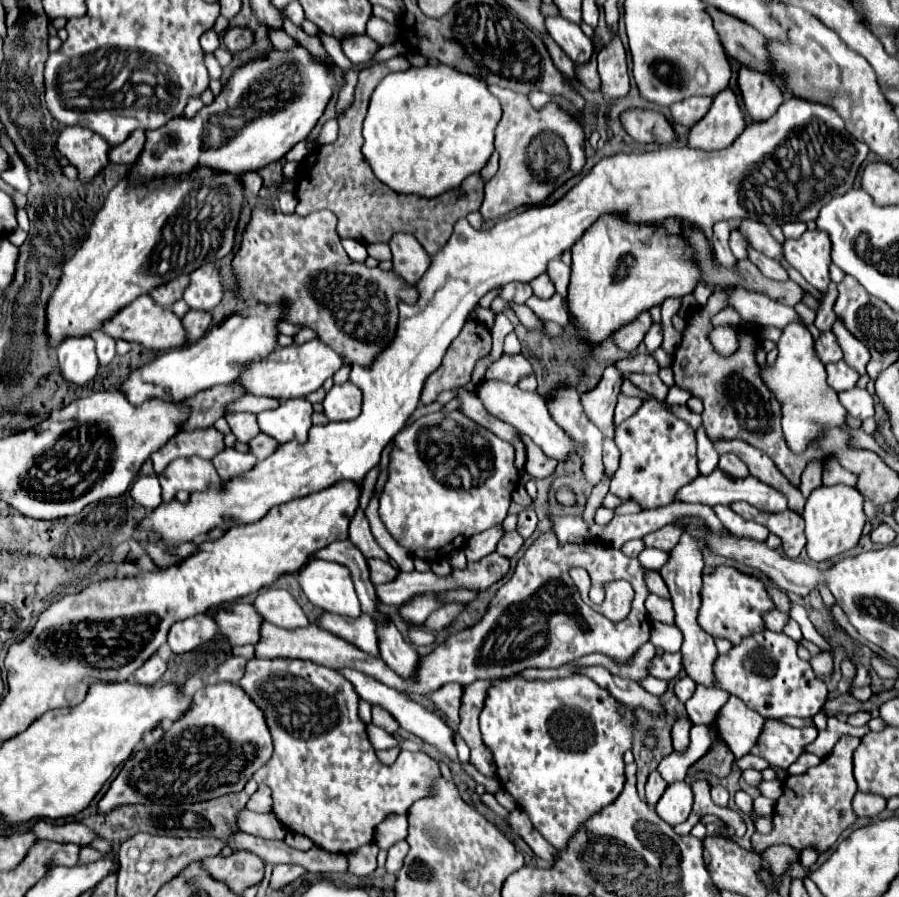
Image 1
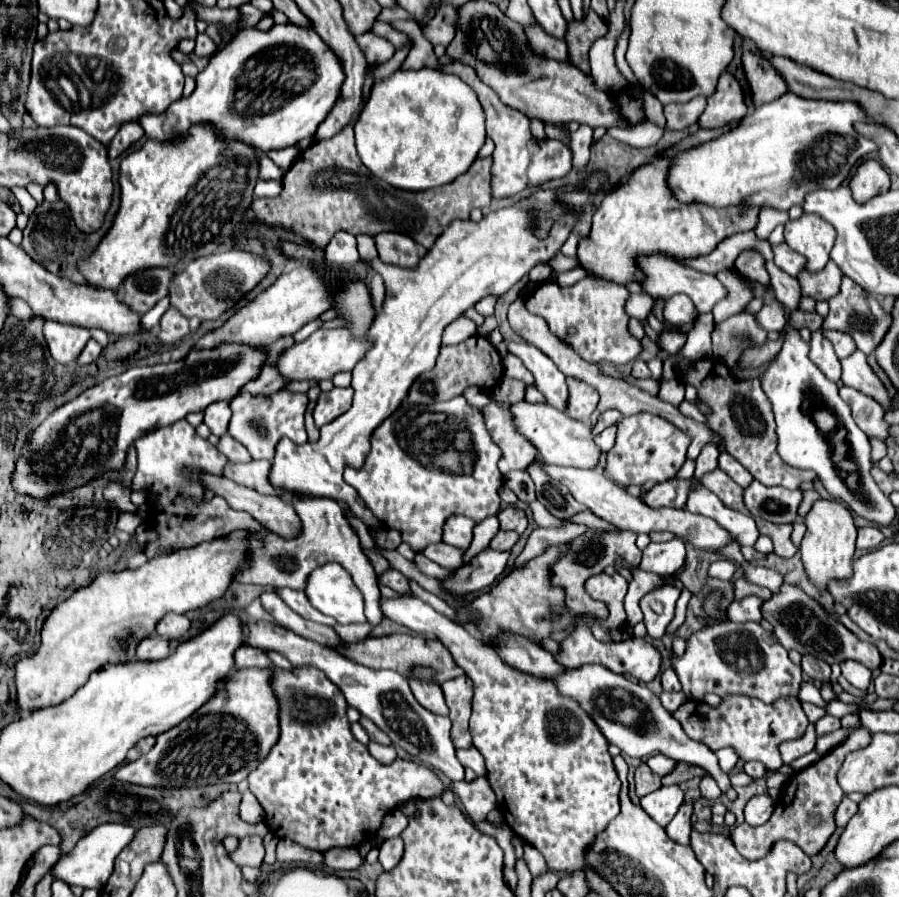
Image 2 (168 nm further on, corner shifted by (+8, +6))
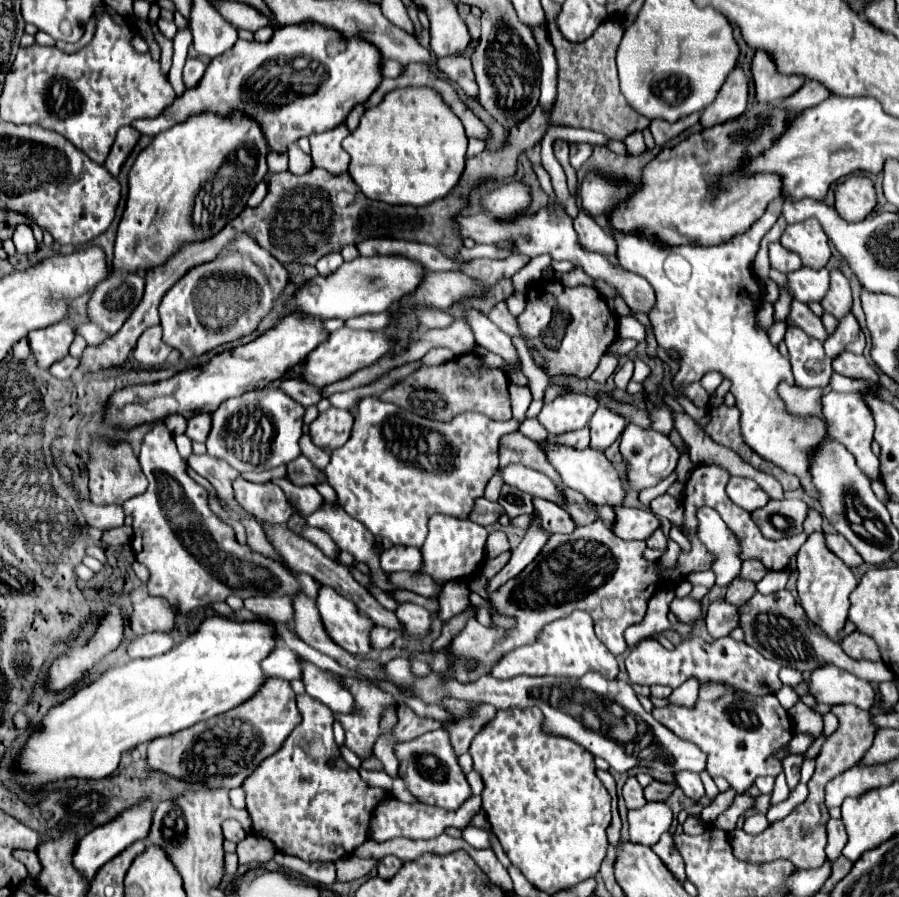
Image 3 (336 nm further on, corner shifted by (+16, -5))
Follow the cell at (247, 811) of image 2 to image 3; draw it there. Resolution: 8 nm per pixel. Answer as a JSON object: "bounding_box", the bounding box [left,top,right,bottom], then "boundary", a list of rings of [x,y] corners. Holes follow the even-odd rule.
{"bounding_box":[222,820,244,842],"boundary":[[[226,820],[224,824],[222,824],[222,830],[224,830],[224,838],[226,840],[232,840],[232,842],[240,842],[242,838],[244,838],[244,830],[242,830],[242,826],[240,826],[240,822],[238,820]]]}

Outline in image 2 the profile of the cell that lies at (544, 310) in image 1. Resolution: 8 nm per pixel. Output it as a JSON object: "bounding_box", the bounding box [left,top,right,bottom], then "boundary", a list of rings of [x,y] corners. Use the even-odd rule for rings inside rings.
{"bounding_box":[526,277,642,365],"boundary":[[[590,277],[570,285],[540,285],[526,297],[526,309],[534,315],[540,315],[550,331],[558,337],[566,337],[572,349],[588,363],[610,361],[614,365],[624,365],[634,361],[642,353],[642,343],[628,331],[628,313],[626,301],[630,291],[622,285],[594,281]]]}

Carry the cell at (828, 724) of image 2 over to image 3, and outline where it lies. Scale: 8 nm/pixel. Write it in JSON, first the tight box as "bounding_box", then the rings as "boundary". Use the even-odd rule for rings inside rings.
{"bounding_box":[782,754,804,790],"boundary":[[[792,754],[792,756],[782,760],[782,772],[786,776],[786,784],[788,784],[790,790],[794,790],[796,784],[800,782],[800,766],[802,766],[802,762],[804,762],[802,754]]]}

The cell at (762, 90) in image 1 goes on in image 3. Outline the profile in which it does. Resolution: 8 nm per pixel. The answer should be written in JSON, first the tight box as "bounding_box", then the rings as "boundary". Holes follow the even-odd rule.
{"bounding_box":[752,50,806,104],"boundary":[[[766,50],[756,52],[752,60],[752,78],[756,84],[756,100],[764,104],[792,96],[792,92],[800,90],[802,84],[806,82],[804,76],[780,74],[776,62]]]}

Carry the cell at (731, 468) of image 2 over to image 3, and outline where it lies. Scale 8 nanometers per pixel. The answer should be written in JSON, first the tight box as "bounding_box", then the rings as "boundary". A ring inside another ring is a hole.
{"bounding_box":[728,476,770,512],"boundary":[[[732,476],[732,480],[728,482],[728,496],[732,502],[748,512],[764,508],[764,504],[768,504],[770,500],[770,496],[754,480],[740,476]]]}

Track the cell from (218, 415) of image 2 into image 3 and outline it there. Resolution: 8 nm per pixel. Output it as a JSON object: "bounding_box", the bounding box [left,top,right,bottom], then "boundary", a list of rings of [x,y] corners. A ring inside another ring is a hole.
{"bounding_box":[186,412,210,442],"boundary":[[[200,412],[200,414],[194,414],[192,418],[188,418],[188,426],[186,426],[186,436],[192,440],[192,442],[206,442],[208,438],[208,428],[210,428],[210,414],[206,412]]]}

